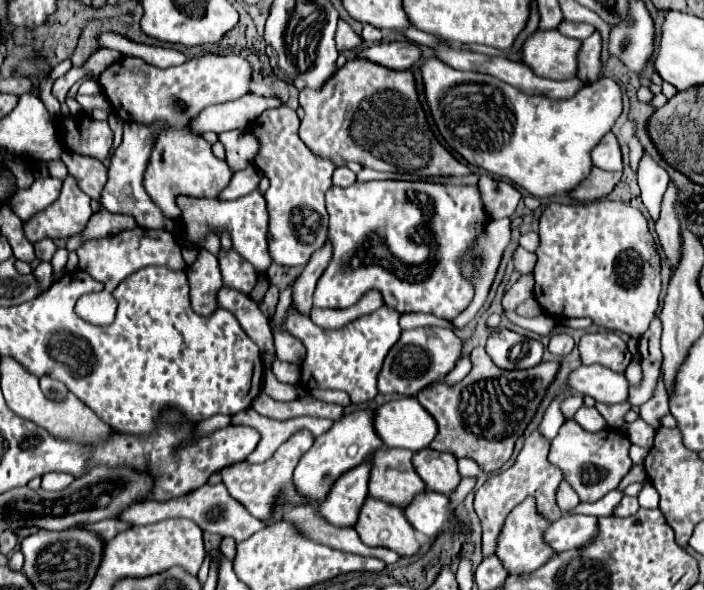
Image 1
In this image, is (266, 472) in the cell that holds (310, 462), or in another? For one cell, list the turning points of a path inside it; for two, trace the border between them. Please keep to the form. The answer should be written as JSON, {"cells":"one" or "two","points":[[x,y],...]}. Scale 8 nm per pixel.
{"cells":"two","points":[[307,501],[296,492],[292,478],[300,458],[312,447],[315,437]]}

